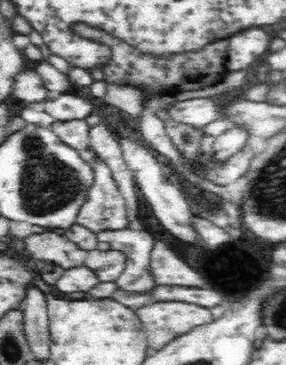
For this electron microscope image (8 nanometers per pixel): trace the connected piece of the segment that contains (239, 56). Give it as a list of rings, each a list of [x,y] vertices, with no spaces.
[[[259,28],[232,36],[228,44],[226,70],[238,72],[250,68],[258,58],[263,58],[269,53],[270,42],[268,32]]]

